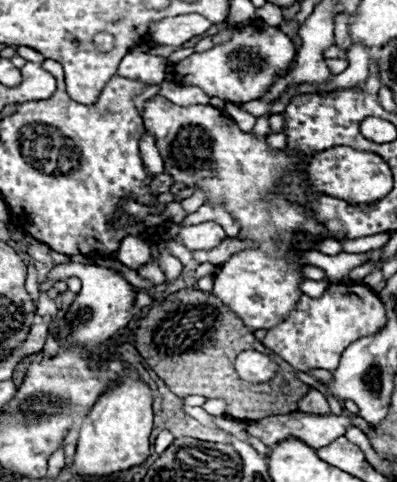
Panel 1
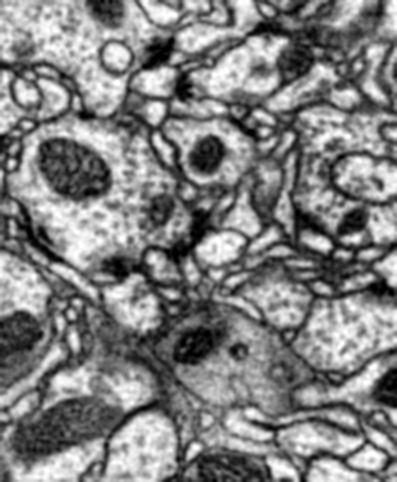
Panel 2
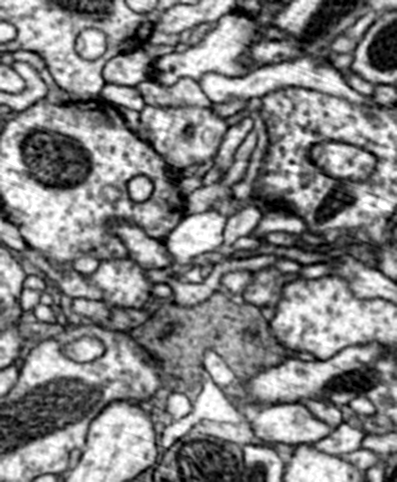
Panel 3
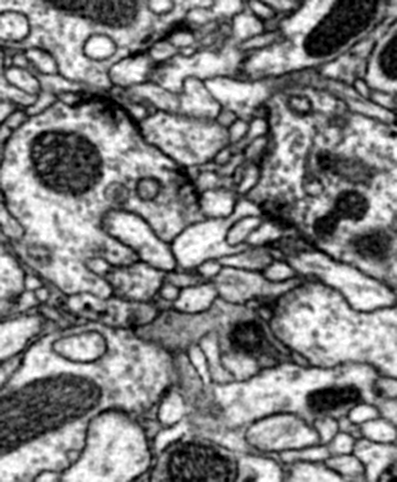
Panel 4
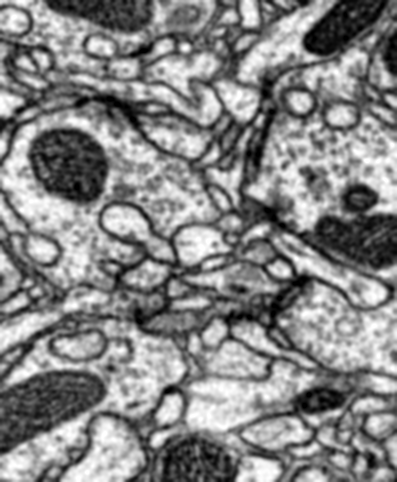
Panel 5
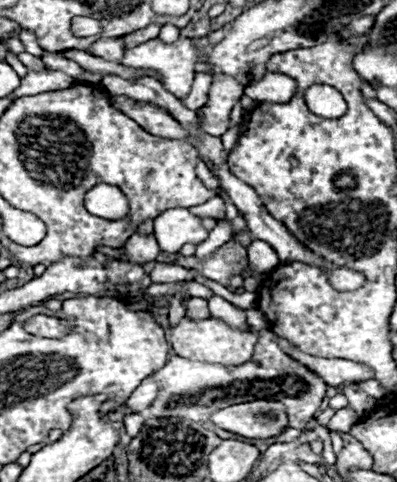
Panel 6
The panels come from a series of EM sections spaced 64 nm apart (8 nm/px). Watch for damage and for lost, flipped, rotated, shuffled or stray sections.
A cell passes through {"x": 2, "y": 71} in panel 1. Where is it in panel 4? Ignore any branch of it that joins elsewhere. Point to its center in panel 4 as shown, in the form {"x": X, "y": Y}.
{"x": 24, "y": 81}

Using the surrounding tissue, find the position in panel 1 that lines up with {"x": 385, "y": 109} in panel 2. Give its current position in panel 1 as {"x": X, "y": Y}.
{"x": 369, "y": 106}

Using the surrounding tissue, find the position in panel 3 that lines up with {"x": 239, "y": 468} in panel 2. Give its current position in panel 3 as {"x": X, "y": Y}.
{"x": 218, "y": 452}

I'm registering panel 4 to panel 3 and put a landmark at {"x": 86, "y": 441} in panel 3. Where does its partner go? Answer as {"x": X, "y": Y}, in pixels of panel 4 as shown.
{"x": 84, "y": 439}

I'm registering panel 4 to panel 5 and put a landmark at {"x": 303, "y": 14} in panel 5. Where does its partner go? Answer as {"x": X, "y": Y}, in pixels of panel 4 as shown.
{"x": 300, "y": 18}

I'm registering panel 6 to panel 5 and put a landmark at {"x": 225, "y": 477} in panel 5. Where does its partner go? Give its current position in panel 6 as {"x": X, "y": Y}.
{"x": 202, "y": 460}

